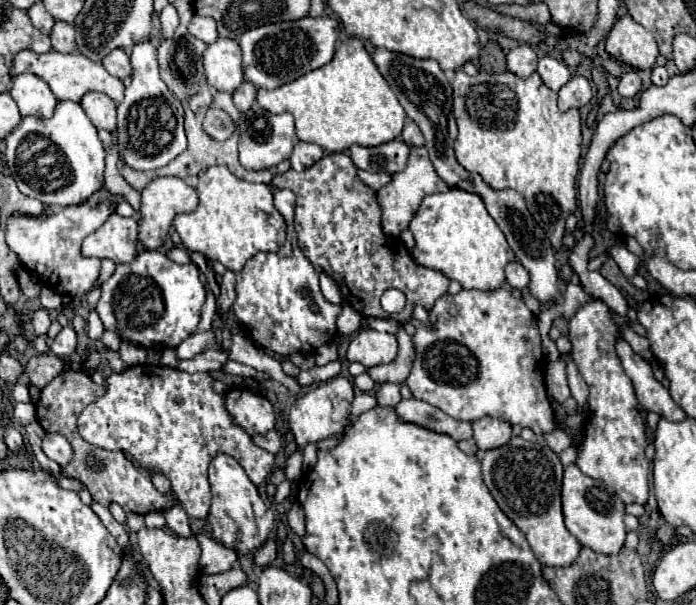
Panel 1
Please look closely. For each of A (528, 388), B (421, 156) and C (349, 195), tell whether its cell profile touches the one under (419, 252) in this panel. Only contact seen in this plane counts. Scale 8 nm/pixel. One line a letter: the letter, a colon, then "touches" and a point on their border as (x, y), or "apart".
A: touches (482, 290)
B: touches (422, 200)
C: touches (428, 267)

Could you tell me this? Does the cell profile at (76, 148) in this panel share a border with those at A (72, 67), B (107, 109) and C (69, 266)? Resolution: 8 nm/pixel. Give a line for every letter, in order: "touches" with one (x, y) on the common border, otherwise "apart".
A: touches (69, 100)
B: touches (88, 116)
C: touches (69, 205)

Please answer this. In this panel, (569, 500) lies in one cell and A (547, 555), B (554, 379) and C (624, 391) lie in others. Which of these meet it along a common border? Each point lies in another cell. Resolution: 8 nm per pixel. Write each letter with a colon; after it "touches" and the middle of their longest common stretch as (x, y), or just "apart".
A: touches (562, 512)
B: apart
C: touches (600, 482)

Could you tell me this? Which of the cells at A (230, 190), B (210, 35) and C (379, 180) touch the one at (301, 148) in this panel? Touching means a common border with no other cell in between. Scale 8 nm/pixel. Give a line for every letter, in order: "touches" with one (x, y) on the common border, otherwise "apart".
A: apart
B: apart
C: apart

